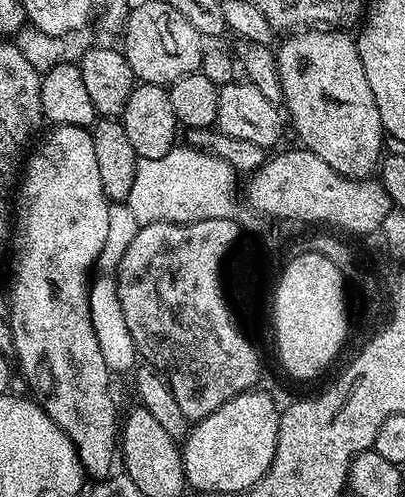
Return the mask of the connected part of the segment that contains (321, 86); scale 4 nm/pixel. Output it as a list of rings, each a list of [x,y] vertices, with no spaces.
[[[323,28],[318,34],[319,46],[315,46],[311,38],[287,36],[275,50],[275,63],[283,85],[285,114],[290,129],[292,126],[296,136],[303,141],[300,142],[302,149],[312,150],[321,156],[333,172],[346,178],[370,179],[385,150],[385,131],[381,124],[381,112],[377,112],[377,100],[373,100],[373,88],[369,88],[369,79],[365,76],[365,64],[361,64],[358,41],[339,28]]]

